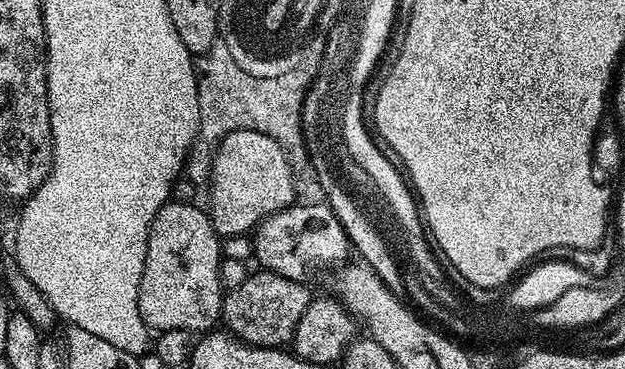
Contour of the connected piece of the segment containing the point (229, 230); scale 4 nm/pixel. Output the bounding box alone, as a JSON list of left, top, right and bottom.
[207,130,294,239]

